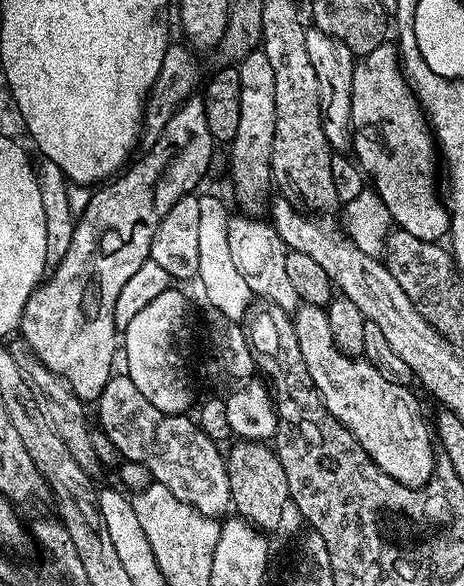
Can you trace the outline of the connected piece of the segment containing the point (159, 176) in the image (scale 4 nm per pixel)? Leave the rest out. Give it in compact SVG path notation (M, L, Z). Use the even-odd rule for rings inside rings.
M189 97L180 104L174 117L166 121L166 129L158 133L158 137L147 148L148 152L136 164L133 162L119 177L97 186L91 192L89 203L75 220L70 249L37 287L30 301L26 301L19 338L36 354L38 361L46 365L46 369L70 381L70 389L74 389L78 398L85 401L99 400L102 389L106 389L106 381L112 378L112 358L118 355L118 293L122 293L122 285L126 285L126 281L130 281L130 277L134 277L134 273L138 273L138 269L142 269L142 265L149 259L150 245L158 225L162 223L162 217L166 217L166 213L170 213L170 209L174 209L182 197L193 194L197 190L195 187L203 181L212 163L212 147L214 140L210 125L206 125L203 98Z

